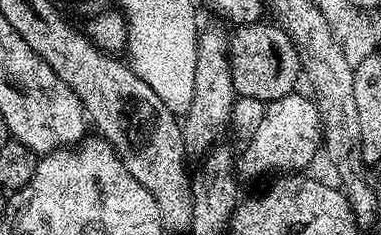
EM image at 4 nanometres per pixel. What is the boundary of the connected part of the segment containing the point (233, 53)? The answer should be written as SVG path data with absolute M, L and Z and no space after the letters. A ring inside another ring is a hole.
M276 23L238 25L227 42L229 65L233 68L233 82L238 98L250 97L253 101L268 103L283 99L298 88L297 80L303 77L301 53L284 29Z

